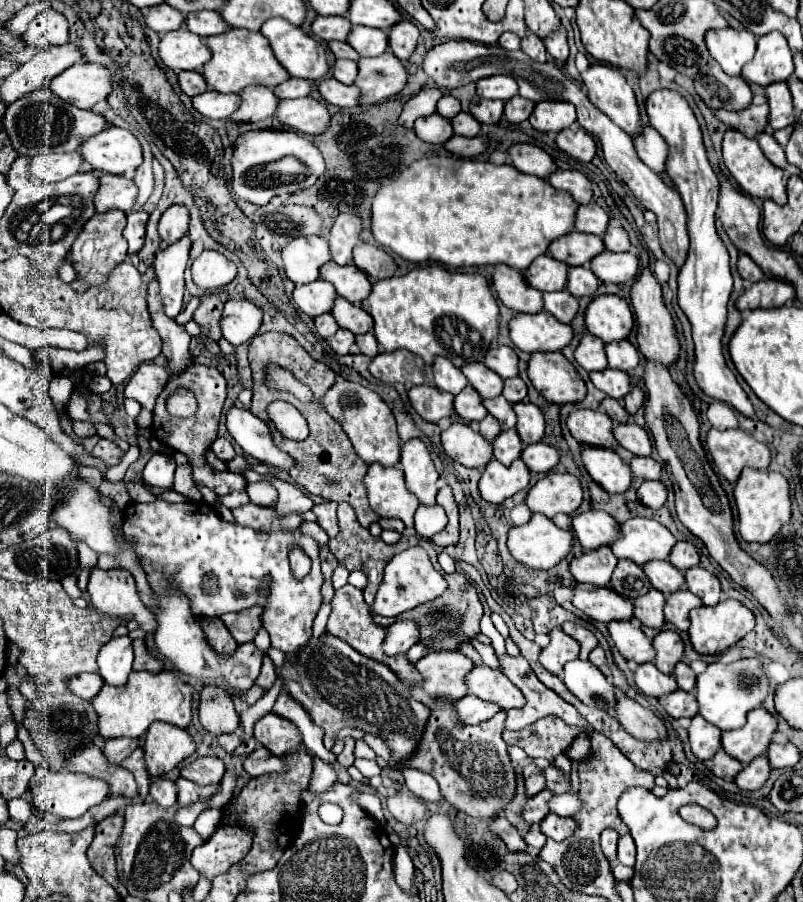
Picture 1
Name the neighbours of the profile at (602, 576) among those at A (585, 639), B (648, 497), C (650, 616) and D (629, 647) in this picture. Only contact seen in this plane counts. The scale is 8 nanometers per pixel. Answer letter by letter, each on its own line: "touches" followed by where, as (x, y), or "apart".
A: apart
B: apart
C: apart
D: apart

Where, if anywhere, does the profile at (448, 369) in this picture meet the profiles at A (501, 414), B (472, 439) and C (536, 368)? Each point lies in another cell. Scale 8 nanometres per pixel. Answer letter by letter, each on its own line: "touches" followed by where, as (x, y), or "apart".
A: apart
B: apart
C: apart

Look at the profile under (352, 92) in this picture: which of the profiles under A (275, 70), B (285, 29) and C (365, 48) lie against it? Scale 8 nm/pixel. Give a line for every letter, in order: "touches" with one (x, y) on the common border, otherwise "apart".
A: apart
B: touches (322, 78)
C: apart

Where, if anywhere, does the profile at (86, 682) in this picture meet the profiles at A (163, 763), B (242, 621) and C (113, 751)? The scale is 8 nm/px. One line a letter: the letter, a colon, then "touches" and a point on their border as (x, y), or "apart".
A: apart
B: apart
C: apart

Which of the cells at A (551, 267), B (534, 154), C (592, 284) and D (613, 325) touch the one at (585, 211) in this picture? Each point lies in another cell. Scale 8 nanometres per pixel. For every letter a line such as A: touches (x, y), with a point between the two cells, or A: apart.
A: apart
B: apart
C: apart
D: apart

